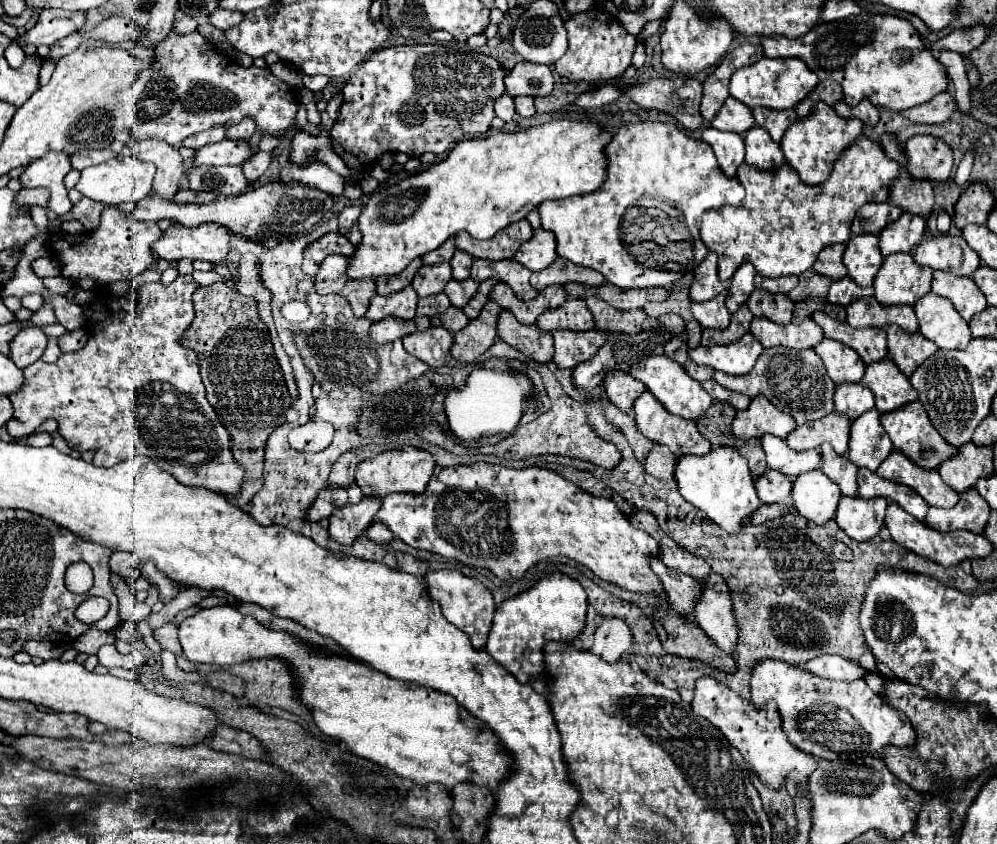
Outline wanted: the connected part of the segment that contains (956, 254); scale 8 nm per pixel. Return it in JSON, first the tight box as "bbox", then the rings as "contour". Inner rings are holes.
{"bbox":[914,237,980,277],"contour":[[[938,237],[938,239],[926,239],[914,249],[914,261],[922,267],[948,271],[952,275],[970,277],[976,267],[980,265],[978,255],[970,251],[968,243],[962,237]]]}

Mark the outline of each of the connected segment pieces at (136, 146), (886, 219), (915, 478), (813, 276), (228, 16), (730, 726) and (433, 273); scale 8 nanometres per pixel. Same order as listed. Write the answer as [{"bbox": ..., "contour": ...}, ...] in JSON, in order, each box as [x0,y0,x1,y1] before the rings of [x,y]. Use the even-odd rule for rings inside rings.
[{"bbox":[126,135,184,199],"contour":[[[132,135],[128,137],[126,145],[134,151],[138,159],[152,161],[156,165],[156,177],[152,189],[162,199],[172,199],[184,175],[182,155],[178,153],[178,149],[162,139],[134,139]]]},{"bbox":[850,203,902,237],"contour":[[[866,203],[866,207],[862,207],[858,211],[858,215],[850,227],[852,237],[860,235],[860,233],[878,235],[886,225],[896,221],[898,215],[902,215],[902,209],[898,209],[890,203]]]},{"bbox":[876,451,960,509],"contour":[[[892,451],[886,457],[886,461],[878,467],[876,473],[888,481],[902,483],[902,485],[910,487],[930,507],[950,509],[960,499],[960,495],[954,489],[950,489],[950,487],[946,487],[946,483],[942,483],[942,477],[938,475],[938,471],[928,471],[928,469],[914,465],[900,451]]]},{"bbox":[788,269,832,303],"contour":[[[812,269],[804,271],[798,279],[800,279],[800,283],[796,285],[796,289],[792,289],[788,293],[790,299],[794,299],[794,303],[798,303],[802,299],[808,299],[808,297],[816,297],[816,299],[824,301],[826,291],[830,289],[830,283],[832,283],[828,277],[822,277]]]},{"bbox":[210,7,242,29],"contour":[[[216,7],[214,13],[210,15],[210,23],[216,27],[216,29],[230,29],[234,25],[238,25],[242,21],[242,13],[236,13],[236,11],[226,11],[222,7]]]},{"bbox":[692,677,818,789],"contour":[[[702,677],[696,683],[696,697],[692,701],[692,711],[704,719],[708,719],[714,727],[718,727],[728,743],[736,747],[742,757],[750,763],[752,771],[768,789],[782,789],[784,785],[792,783],[798,789],[808,789],[810,775],[818,767],[816,759],[802,749],[798,749],[782,731],[782,719],[778,715],[776,703],[768,701],[766,707],[756,709],[752,703],[742,699],[738,693],[728,689],[726,685],[718,683],[714,677]]]},{"bbox":[412,263,452,297],"contour":[[[448,263],[442,265],[422,265],[416,277],[412,279],[412,287],[420,297],[442,293],[446,283],[452,279],[452,271]]]}]

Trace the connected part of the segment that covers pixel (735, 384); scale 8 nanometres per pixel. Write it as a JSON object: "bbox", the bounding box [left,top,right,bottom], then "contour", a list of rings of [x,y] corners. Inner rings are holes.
{"bbox":[714,347,834,421],"contour":[[[774,347],[774,349],[764,349],[760,359],[756,361],[754,369],[748,375],[734,377],[726,373],[716,373],[714,379],[730,391],[744,393],[748,397],[756,397],[758,393],[764,395],[776,409],[790,413],[796,421],[806,421],[812,419],[822,419],[824,415],[832,413],[834,409],[834,383],[826,375],[826,369],[822,365],[822,359],[814,353],[814,349],[806,351],[790,351],[786,347]],[[798,411],[804,411],[802,415]]]}

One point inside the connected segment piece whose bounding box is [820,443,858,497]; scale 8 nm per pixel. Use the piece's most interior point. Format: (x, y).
(840, 469)

